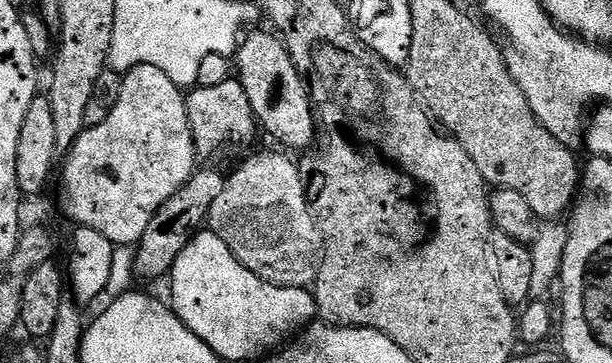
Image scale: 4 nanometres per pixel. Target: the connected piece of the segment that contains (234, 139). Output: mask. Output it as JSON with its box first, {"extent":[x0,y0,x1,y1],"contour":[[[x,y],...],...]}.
{"extent":[186,78,258,156],"contour":[[[233,78],[221,82],[219,86],[193,87],[186,96],[188,117],[192,133],[196,139],[196,155],[212,156],[231,144],[248,144],[258,133],[256,115],[250,106],[250,98],[246,98],[246,90],[239,79]]]}

